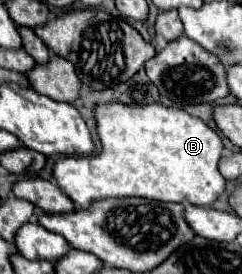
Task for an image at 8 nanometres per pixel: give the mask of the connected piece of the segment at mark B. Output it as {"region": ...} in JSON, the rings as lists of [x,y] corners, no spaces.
{"region":[[[107,102],[97,104],[95,110],[97,134],[101,150],[91,156],[67,156],[53,164],[53,178],[59,188],[73,200],[77,208],[87,208],[97,198],[151,198],[161,202],[179,202],[209,206],[225,190],[225,178],[217,170],[217,162],[223,154],[223,144],[215,130],[203,120],[187,114],[181,108],[167,108],[163,104],[121,104]]]}

